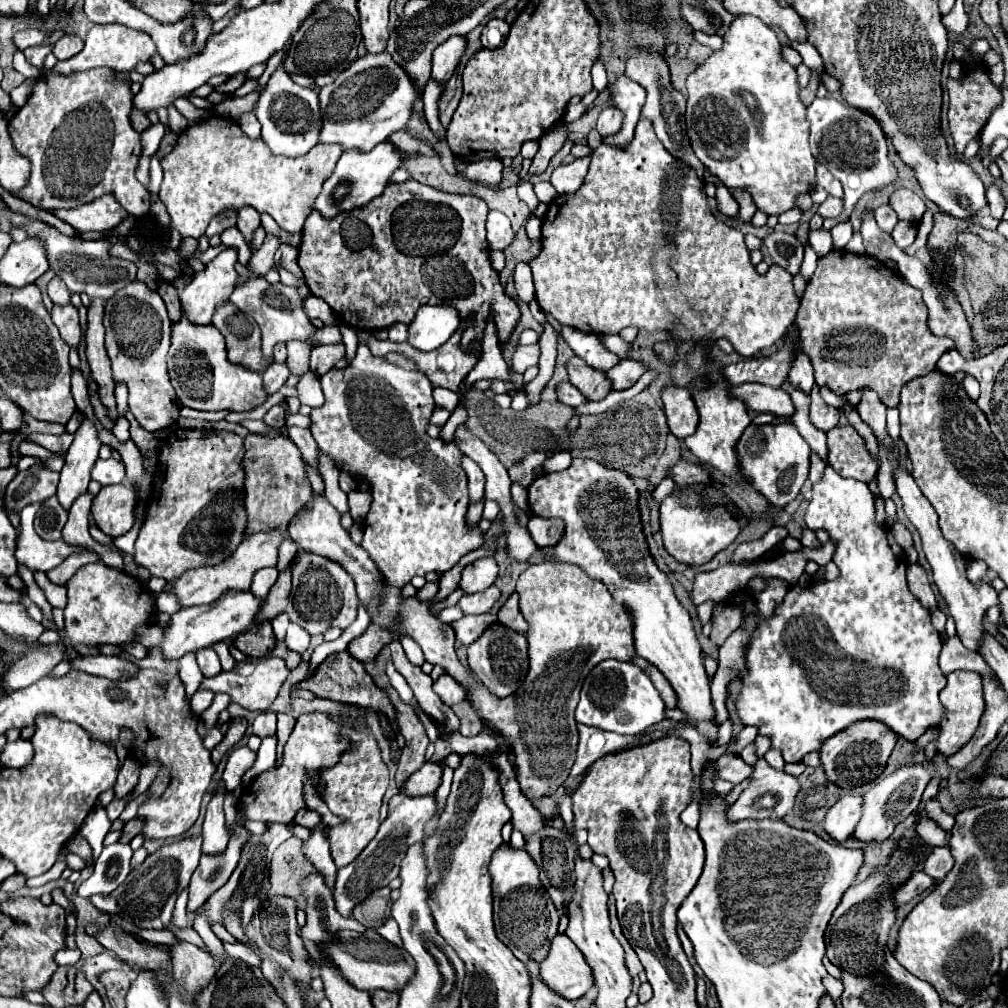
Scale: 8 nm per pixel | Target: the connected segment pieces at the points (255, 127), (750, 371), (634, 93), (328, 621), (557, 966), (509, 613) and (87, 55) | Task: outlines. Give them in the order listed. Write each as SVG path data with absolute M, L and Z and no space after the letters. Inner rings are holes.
M252 113L240 115L238 125L240 125L240 129L242 129L248 137L252 137L252 139L258 139L258 137L260 137L260 123L256 123L256 119L254 119Z
M830 251L818 259L818 267L808 281L808 287L800 299L800 309L794 319L798 335L794 341L782 339L778 351L766 359L746 359L724 367L724 377L732 387L742 383L762 383L780 389L796 353L810 357L814 367L816 387L828 387L832 393L844 395L856 389L874 389L886 407L896 407L900 401L900 389L912 379L924 377L936 367L940 355L948 349L956 349L952 339L936 339L928 331L928 311L918 289L908 285L896 271L888 269L886 263L872 259L870 255L852 255L848 251Z
M616 75L616 79L608 85L608 91L610 91L610 105L622 111L622 127L618 133L606 135L602 143L612 147L626 147L633 138L634 127L644 105L644 89L626 75Z
M298 549L290 565L292 571L292 593L288 603L288 619L304 627L310 635L322 635L328 627L346 629L356 619L358 595L354 589L354 579L336 561L316 555L308 549Z
M556 935L548 957L540 963L540 981L564 999L574 1001L592 989L592 971L576 945L566 935Z
M514 593L508 601L506 601L506 605L500 609L500 613L498 613L498 619L500 619L500 623L504 625L504 627L508 627L508 629L512 629L512 631L518 631L518 633L528 633L528 623L524 621L524 617L520 615L520 611L518 611L518 595Z
M96 25L88 33L84 49L78 55L66 59L66 61L58 61L58 65L54 69L42 69L42 75L48 75L48 73L66 75L66 73L88 71L88 69L96 69L96 67L108 67L114 71L132 71L138 61L150 61L150 57L154 53L156 53L156 47L154 47L152 39L148 39L148 35L144 35L140 31L132 31L130 27L124 27L124 25Z

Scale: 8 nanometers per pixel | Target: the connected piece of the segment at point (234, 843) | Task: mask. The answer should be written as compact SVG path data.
M240 815L236 821L236 833L230 835L230 843L226 853L222 855L202 855L198 869L194 871L192 879L190 879L190 899L188 899L188 913L194 913L202 907L202 903L214 893L218 891L228 877L232 875L232 871L238 865L240 859L240 851L244 847L244 839L248 839L248 831L244 829Z

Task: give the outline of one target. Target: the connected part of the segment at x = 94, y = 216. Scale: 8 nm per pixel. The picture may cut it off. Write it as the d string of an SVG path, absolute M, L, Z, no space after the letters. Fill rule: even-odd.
M104 195L86 203L84 207L76 207L72 211L54 211L62 221L70 223L76 231L110 231L118 227L130 213L112 199L112 195Z

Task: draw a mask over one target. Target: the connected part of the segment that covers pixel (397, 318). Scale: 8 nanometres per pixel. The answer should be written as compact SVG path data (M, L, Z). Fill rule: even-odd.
M414 179L390 183L368 207L344 211L344 215L336 215L332 223L324 223L320 215L310 215L302 233L298 265L310 293L324 299L338 319L354 329L376 331L388 329L394 323L410 323L422 305L448 305L456 309L460 321L470 321L468 329L462 333L460 349L478 359L482 355L482 337L488 317L494 317L500 345L510 339L510 333L520 321L518 303L504 293L500 277L490 265L490 247L486 241L488 211L488 205L474 195L432 191L432 187L424 187ZM410 291L416 295L412 297Z

